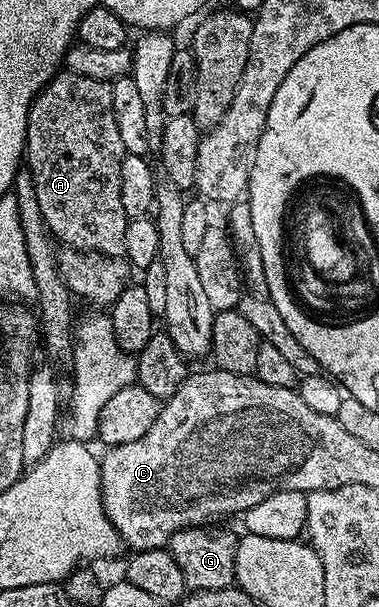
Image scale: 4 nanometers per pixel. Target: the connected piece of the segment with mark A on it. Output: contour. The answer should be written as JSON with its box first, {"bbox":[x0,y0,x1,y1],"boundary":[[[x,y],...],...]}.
{"bbox":[25,70,129,256],"boundary":[[[63,70],[40,90],[31,103],[27,119],[25,168],[31,173],[33,186],[37,186],[37,203],[41,205],[41,214],[45,214],[47,231],[60,245],[76,252],[123,256],[129,219],[121,206],[119,186],[124,155],[121,133],[113,119],[113,94],[108,81],[85,78],[76,72]]]}

